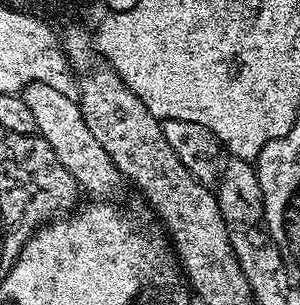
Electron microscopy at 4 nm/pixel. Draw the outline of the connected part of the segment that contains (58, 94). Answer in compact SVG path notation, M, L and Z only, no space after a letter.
M32 82L25 86L22 97L34 116L39 137L54 148L54 152L64 167L70 172L70 176L76 181L81 191L89 190L92 196L108 196L108 193L122 182L120 170L110 160L106 148L94 140L94 132L86 128L86 120L80 111L80 103L75 97L72 98L61 87L51 86L45 82Z

